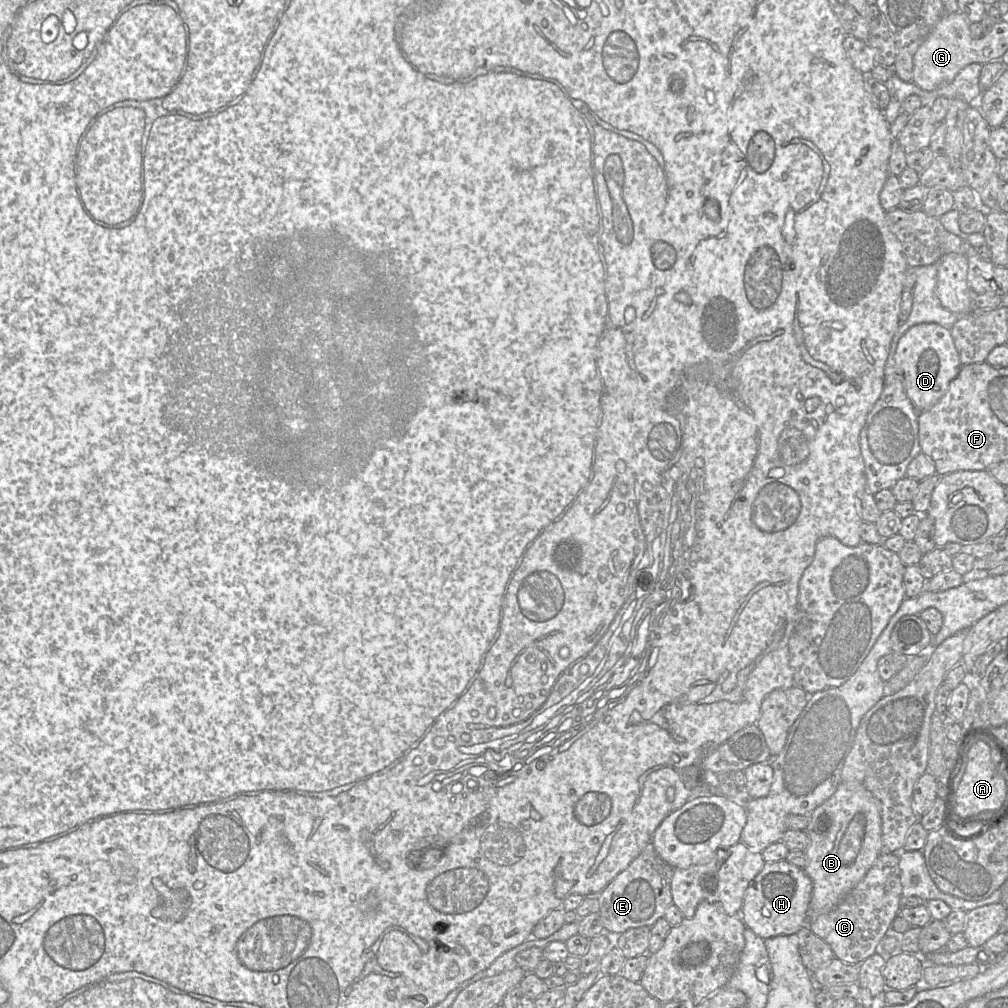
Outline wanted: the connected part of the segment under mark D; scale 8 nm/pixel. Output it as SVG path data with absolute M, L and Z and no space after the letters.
M939 324L914 325L900 338L897 344L895 370L902 377L905 392L918 412L929 409L943 397L961 367L951 329L944 328Z

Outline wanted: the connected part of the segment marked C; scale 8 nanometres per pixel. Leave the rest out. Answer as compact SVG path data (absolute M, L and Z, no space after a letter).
M882 852L863 879L828 912L808 919L810 930L823 939L841 961L860 965L876 952L901 909L902 884L898 853Z

